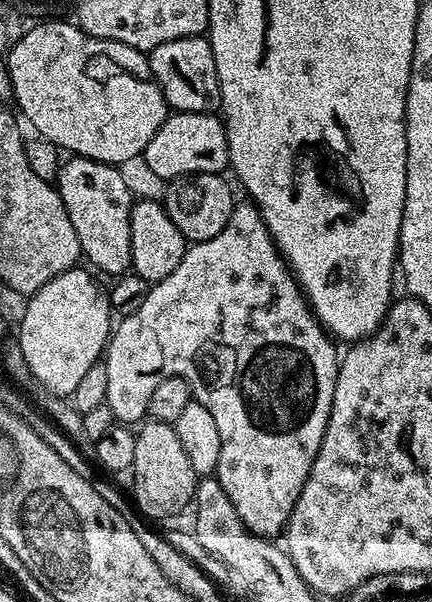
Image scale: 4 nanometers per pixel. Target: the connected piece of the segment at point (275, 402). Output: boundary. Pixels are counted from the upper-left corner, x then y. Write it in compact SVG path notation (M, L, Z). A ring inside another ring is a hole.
M239 202L221 234L192 243L177 270L169 278L152 283L141 310L118 321L105 349L109 374L106 403L120 425L138 425L147 416L153 390L163 380L181 377L191 388L193 399L205 406L213 414L213 422L217 422L221 454L214 475L229 502L233 502L248 532L275 538L286 529L325 438L341 359L340 349L335 347L336 341L315 317L303 289L279 253L263 215L254 204Z

